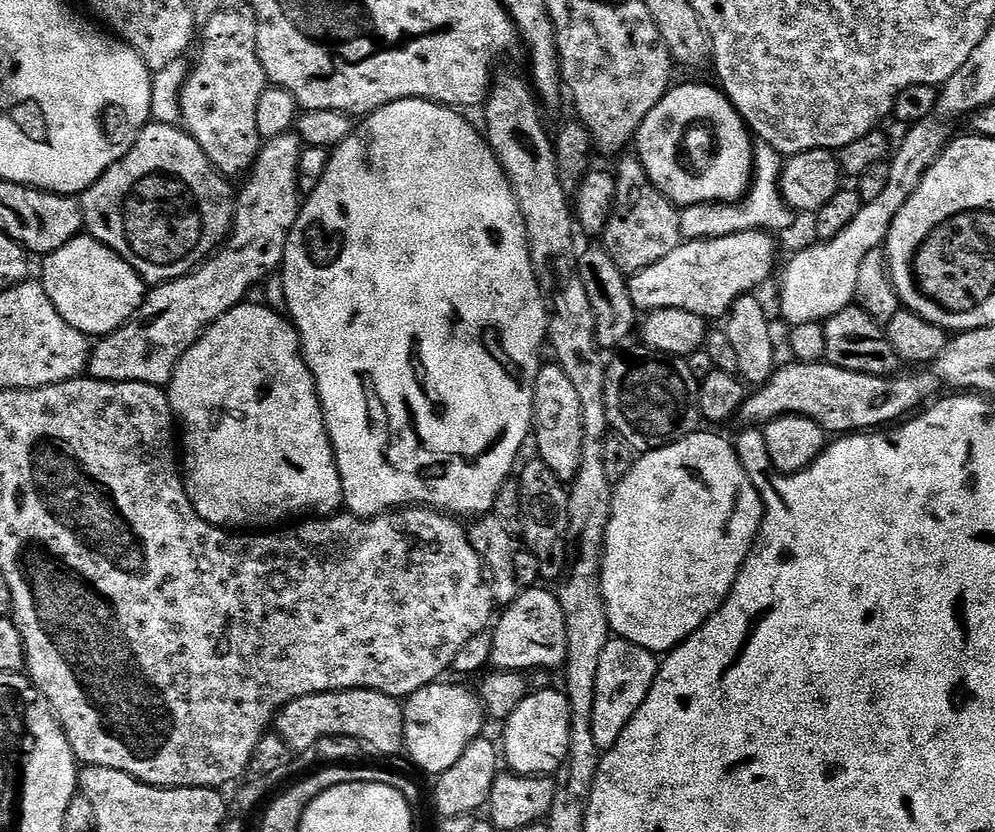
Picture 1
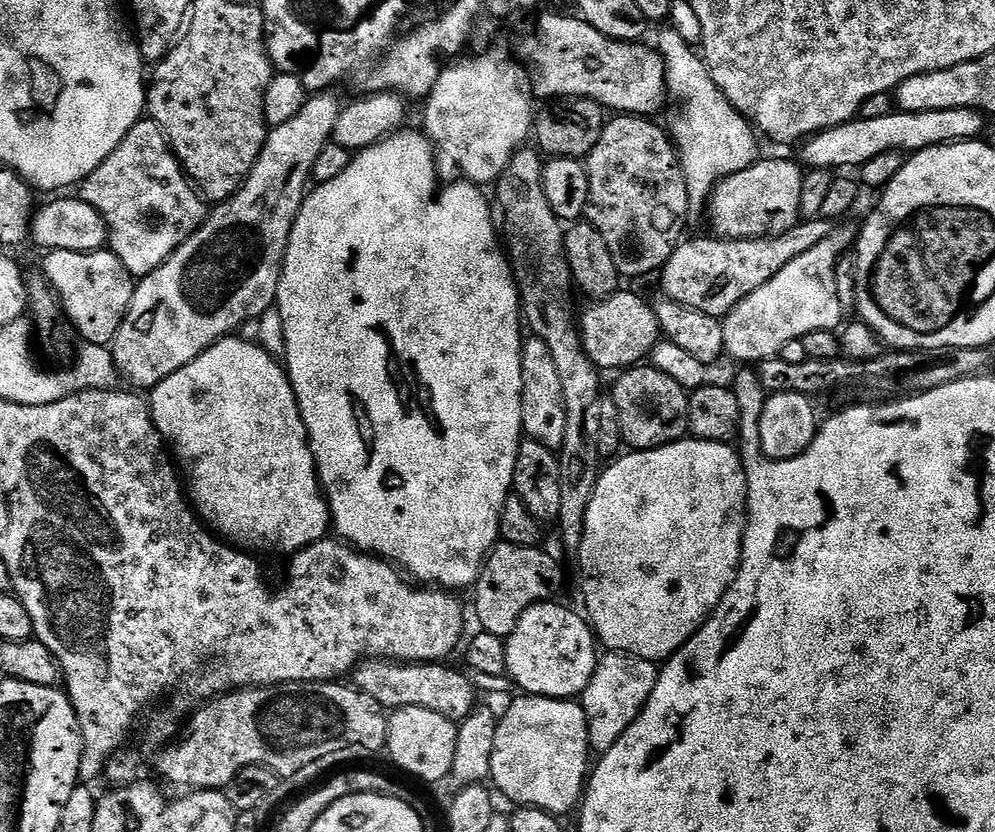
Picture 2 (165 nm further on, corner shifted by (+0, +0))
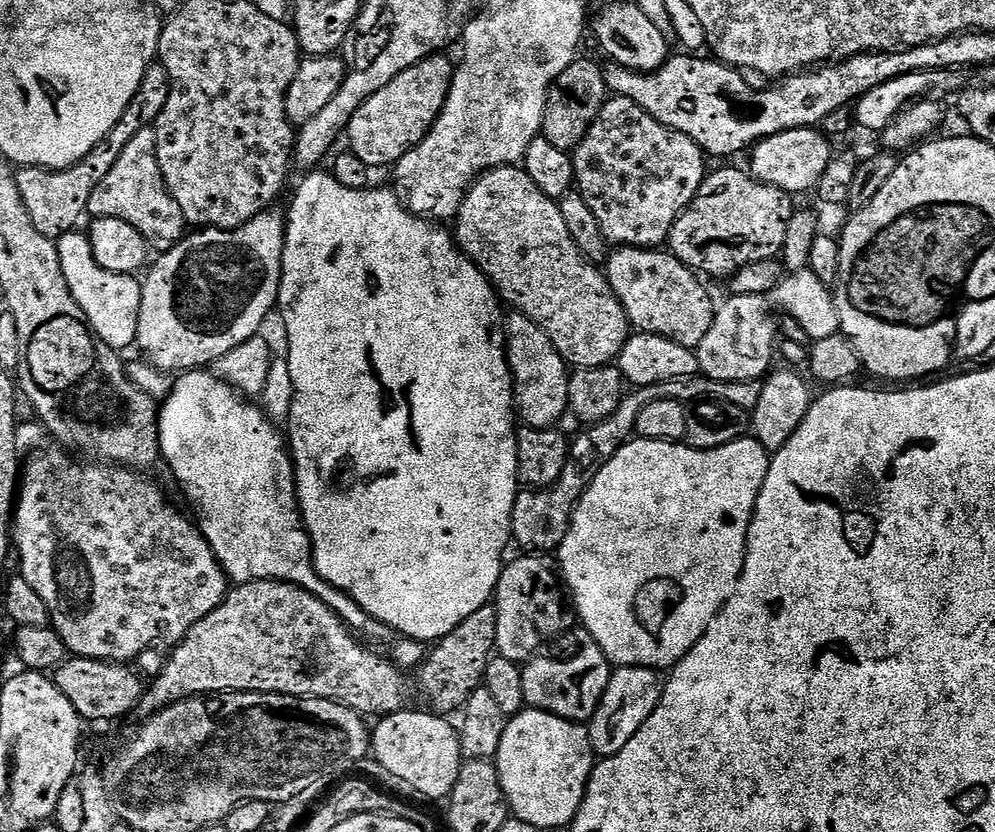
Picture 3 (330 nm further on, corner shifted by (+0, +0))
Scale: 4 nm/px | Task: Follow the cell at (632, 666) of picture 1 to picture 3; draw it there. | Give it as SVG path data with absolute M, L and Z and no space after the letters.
M617 667L613 671L610 682L606 686L606 694L602 694L602 702L598 702L598 710L586 724L592 743L592 751L596 753L597 757L619 757L620 753L627 749L630 738L634 738L638 734L638 730L644 728L647 720L651 720L652 715L660 707L660 699L666 694L666 684L663 679L660 681L660 676L661 673L654 668Z

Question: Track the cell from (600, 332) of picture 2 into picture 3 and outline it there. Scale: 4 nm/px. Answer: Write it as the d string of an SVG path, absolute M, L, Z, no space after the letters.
M523 167L491 168L475 180L464 196L460 213L456 215L454 239L457 248L492 282L501 301L537 324L546 338L554 342L554 350L558 350L573 369L606 368L619 357L630 335L622 304L609 286L607 275L587 260L582 250L578 250L574 238L570 238L559 203L542 194Z

